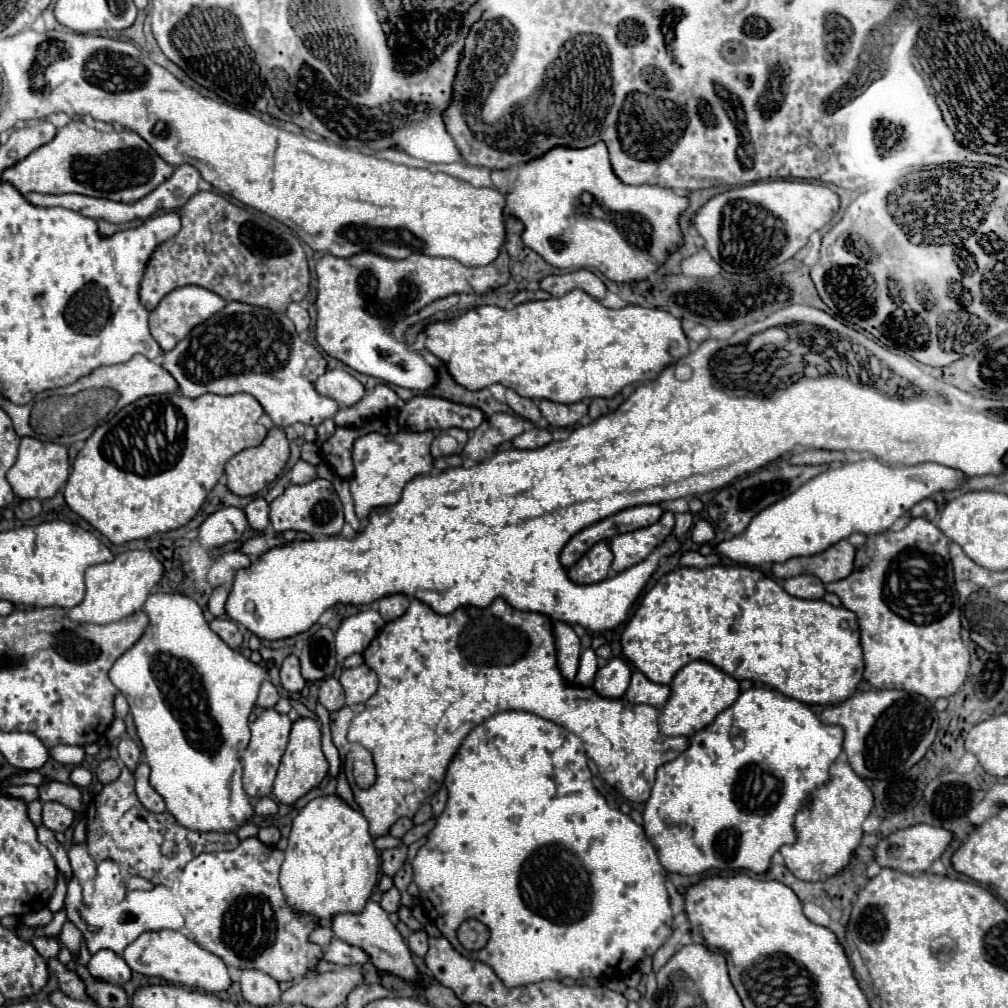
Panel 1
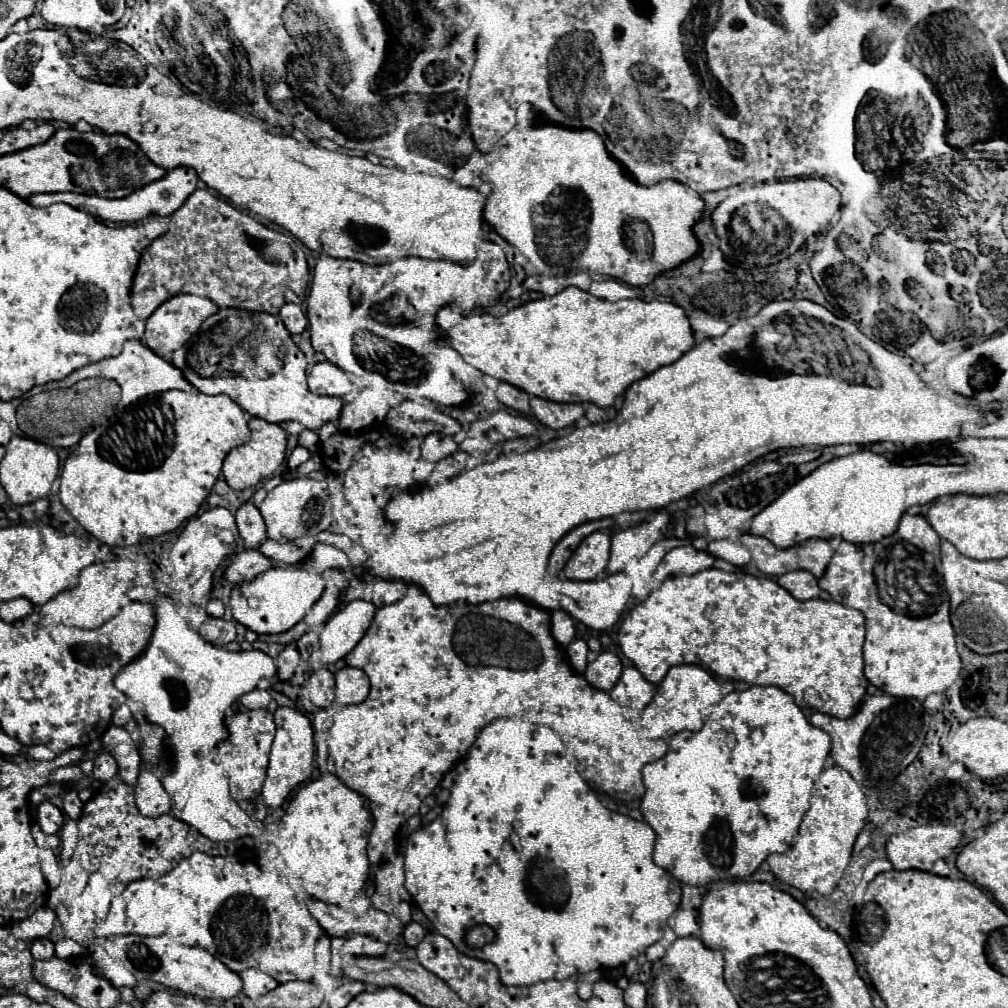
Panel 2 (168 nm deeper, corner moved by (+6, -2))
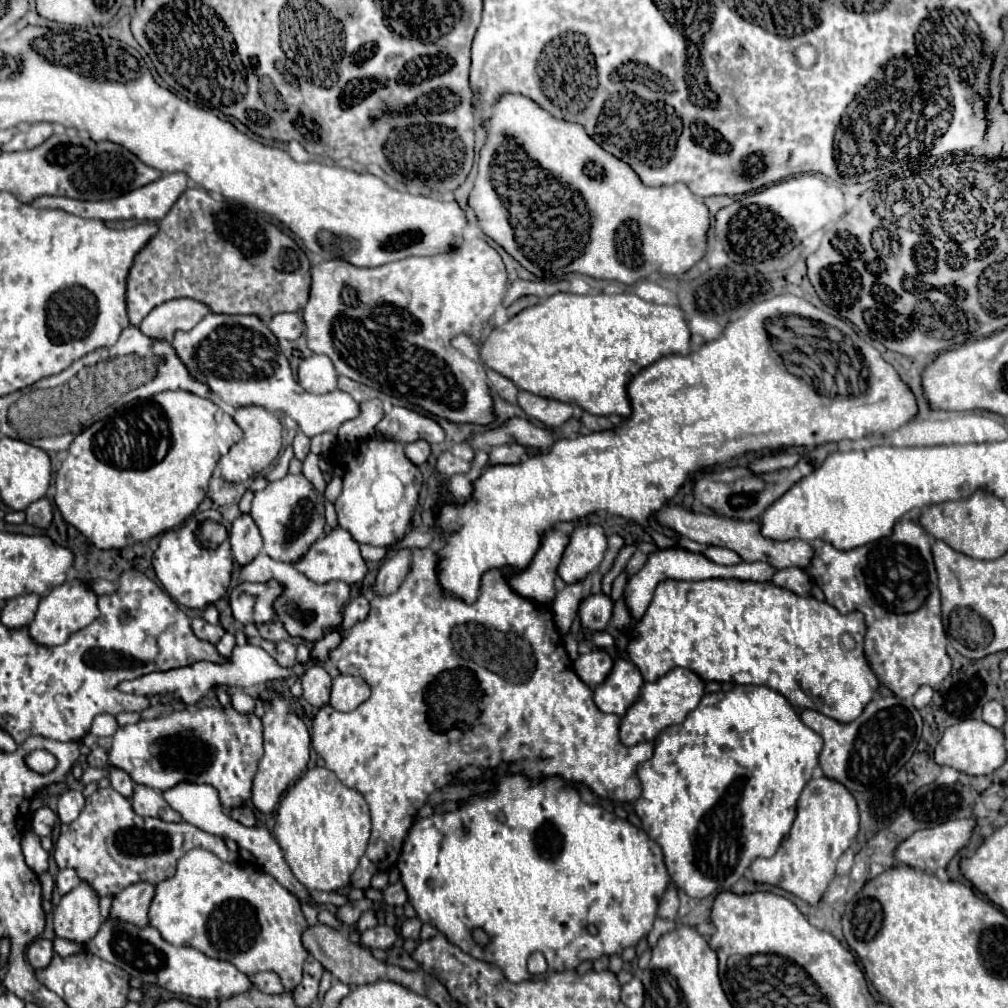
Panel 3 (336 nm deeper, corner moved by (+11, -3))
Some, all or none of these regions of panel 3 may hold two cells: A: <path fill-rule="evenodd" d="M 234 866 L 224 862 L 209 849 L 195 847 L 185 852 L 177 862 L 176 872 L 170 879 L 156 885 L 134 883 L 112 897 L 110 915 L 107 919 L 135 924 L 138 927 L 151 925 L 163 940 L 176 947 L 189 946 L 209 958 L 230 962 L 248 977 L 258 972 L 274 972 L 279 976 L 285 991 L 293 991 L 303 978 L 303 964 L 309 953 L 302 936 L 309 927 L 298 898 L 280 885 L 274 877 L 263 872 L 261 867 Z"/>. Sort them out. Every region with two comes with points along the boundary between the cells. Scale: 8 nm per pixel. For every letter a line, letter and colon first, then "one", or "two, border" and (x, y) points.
A: two, border (155, 885), (154, 895), (148, 907), (149, 924)

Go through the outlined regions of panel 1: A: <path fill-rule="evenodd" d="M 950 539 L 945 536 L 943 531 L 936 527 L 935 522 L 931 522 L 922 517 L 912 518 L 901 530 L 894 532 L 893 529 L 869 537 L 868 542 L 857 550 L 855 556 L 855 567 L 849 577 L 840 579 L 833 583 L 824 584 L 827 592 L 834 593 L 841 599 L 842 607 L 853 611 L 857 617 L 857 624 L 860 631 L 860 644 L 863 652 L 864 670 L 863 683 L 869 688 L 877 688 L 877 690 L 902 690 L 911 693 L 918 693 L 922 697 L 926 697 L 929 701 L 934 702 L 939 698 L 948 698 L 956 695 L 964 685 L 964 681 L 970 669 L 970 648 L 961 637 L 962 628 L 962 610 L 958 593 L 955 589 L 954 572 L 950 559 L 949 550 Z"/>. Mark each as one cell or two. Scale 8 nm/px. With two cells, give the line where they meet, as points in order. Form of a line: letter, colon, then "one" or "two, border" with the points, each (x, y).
A: one

